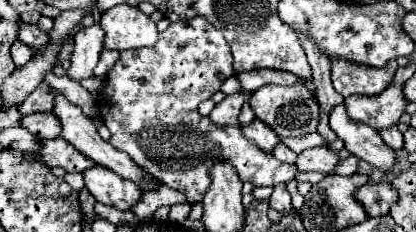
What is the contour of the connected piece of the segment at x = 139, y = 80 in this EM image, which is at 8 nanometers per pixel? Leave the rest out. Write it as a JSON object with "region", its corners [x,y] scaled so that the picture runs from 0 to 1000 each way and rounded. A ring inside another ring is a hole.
{"region":[[[483,69],[454,78],[445,95],[411,103],[397,138],[387,138],[387,190],[363,207],[329,207],[329,216],[300,216],[291,224],[281,276],[262,302],[252,371],[238,405],[243,457],[257,491],[248,491],[248,517],[262,534],[267,569],[267,621],[281,647],[305,655],[320,698],[329,698],[349,741],[368,750],[377,776],[387,776],[397,802],[435,828],[450,845],[454,871],[483,871],[498,810],[507,802],[507,750],[502,724],[522,698],[555,698],[570,733],[575,776],[603,784],[608,802],[666,802],[680,784],[695,784],[709,767],[714,716],[680,707],[651,664],[637,664],[627,638],[618,638],[613,612],[599,612],[579,543],[522,543],[498,500],[483,500],[474,457],[507,422],[536,362],[541,336],[560,319],[560,250],[550,190],[541,181],[536,147],[526,129],[512,129],[502,95]]]}

